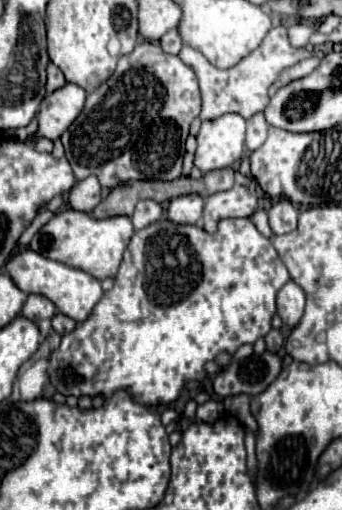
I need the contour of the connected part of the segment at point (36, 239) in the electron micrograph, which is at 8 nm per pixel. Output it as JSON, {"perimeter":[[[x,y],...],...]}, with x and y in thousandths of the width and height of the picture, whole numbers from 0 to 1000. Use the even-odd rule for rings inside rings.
{"perimeter":[[[216,410],[175,414],[152,425],[140,441],[129,441],[88,473],[88,488],[123,496],[140,508],[175,512],[199,524],[240,527],[281,543],[287,551],[310,543],[333,543],[345,535],[345,524],[357,516],[357,500],[368,480],[380,476],[392,461],[386,429],[380,425],[322,425],[322,429],[275,429],[257,418],[234,418]]]}

